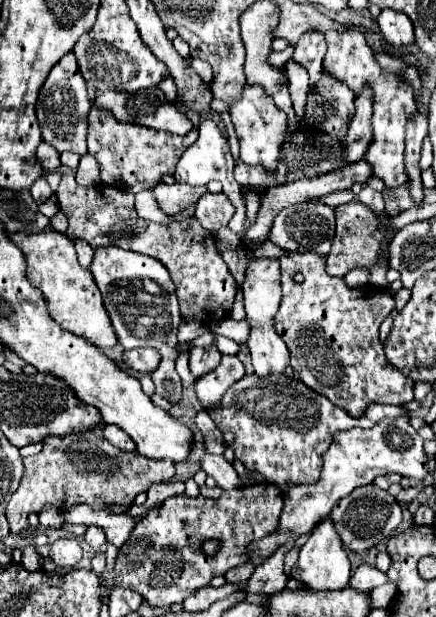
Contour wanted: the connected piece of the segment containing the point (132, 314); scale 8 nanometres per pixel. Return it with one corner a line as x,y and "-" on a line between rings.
101,247
95,251
91,273
95,277
97,287
101,289
105,309
113,319
113,327
123,349
155,347
161,353
161,365
151,373
155,391
169,403
177,405
183,395
181,379
175,373
177,327
181,323
181,313
173,281
169,279
169,273
165,271
163,263
153,257
131,253
119,247

